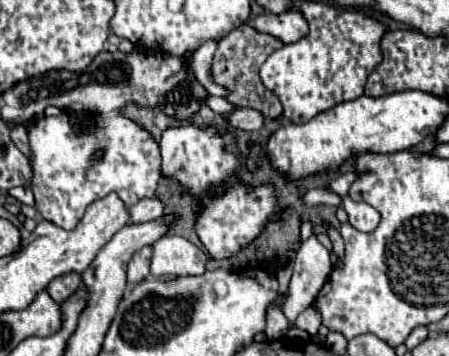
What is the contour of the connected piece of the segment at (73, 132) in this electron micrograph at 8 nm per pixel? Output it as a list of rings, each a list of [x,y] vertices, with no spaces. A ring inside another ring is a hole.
[[[62,112],[34,122],[28,128],[28,138],[34,152],[34,208],[44,220],[64,230],[74,230],[86,208],[110,192],[116,192],[126,208],[138,200],[156,196],[160,180],[158,144],[146,128],[128,116],[118,114],[106,120],[94,114],[92,124],[86,126],[78,116]],[[86,128],[90,128],[90,132],[86,132]]]

